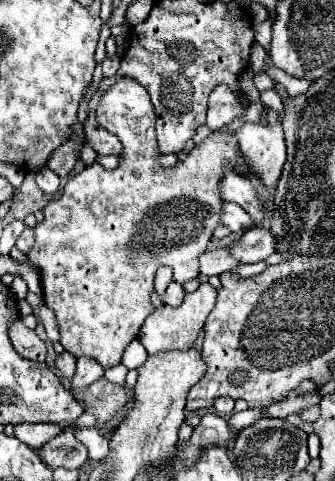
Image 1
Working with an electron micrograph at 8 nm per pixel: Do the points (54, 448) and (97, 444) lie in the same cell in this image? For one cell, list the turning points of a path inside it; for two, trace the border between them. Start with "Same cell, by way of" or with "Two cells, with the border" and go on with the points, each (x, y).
Two cells, with the border (75, 429), (74, 434), (76, 435), (76, 438), (81, 443), (83, 443), (83, 445), (87, 446), (89, 462)

